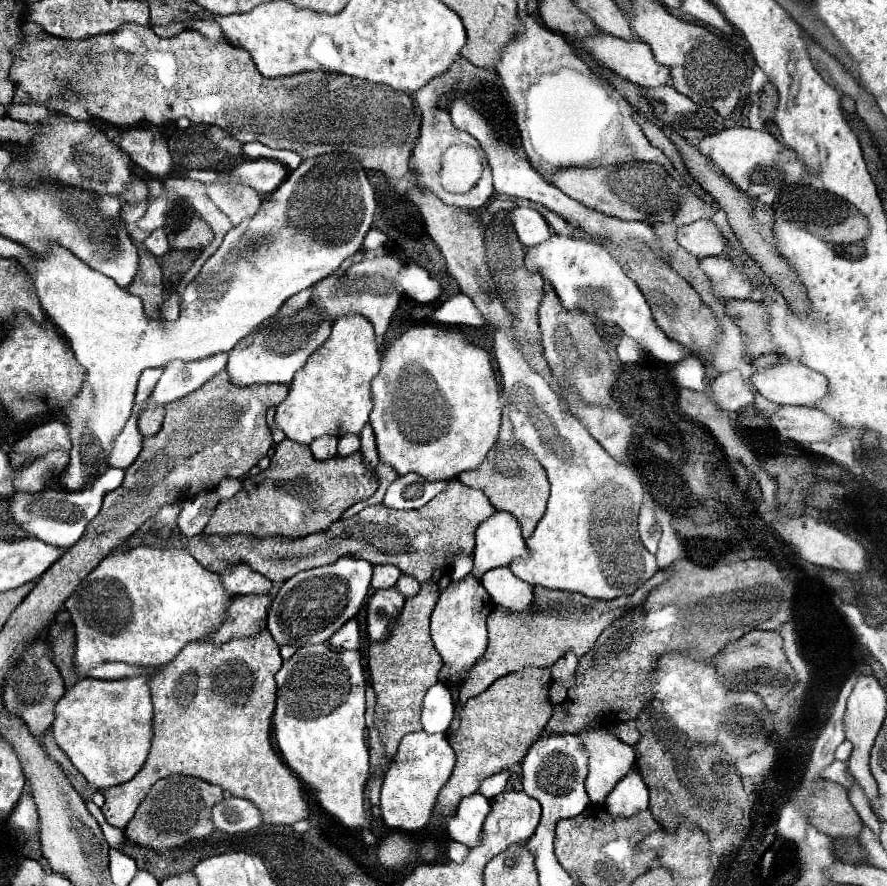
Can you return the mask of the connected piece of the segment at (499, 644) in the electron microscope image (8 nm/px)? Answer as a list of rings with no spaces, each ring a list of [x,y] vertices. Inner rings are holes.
[[[659,570],[651,580],[647,580],[641,588],[635,590],[631,596],[621,596],[615,600],[593,600],[577,592],[561,592],[551,588],[537,586],[537,610],[533,614],[505,614],[499,606],[489,616],[489,650],[485,652],[485,658],[473,666],[473,670],[465,670],[465,674],[457,674],[457,678],[449,678],[447,686],[451,692],[455,692],[455,718],[451,722],[451,730],[457,730],[459,726],[459,708],[467,702],[467,698],[473,698],[487,690],[497,678],[503,678],[515,670],[523,670],[529,666],[553,666],[565,652],[575,652],[577,658],[587,654],[597,638],[603,634],[605,628],[609,628],[617,618],[621,618],[627,610],[633,610],[641,606],[647,598],[647,594],[663,584],[671,576],[669,570]]]

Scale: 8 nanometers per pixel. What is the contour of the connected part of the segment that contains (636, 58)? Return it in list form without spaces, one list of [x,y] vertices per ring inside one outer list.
[[[597,34],[597,38],[585,38],[583,40],[583,48],[603,66],[607,66],[609,70],[613,70],[615,74],[645,86],[645,88],[657,88],[657,86],[671,86],[671,74],[669,68],[659,64],[651,52],[651,48],[645,42],[633,40],[633,42],[625,42],[623,38],[615,38],[611,34]]]

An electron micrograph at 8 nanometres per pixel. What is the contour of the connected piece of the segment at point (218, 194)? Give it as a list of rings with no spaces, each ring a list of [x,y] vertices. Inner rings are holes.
[[[225,180],[225,184],[207,186],[207,194],[219,206],[219,210],[229,216],[233,226],[237,226],[245,218],[257,214],[259,206],[261,206],[261,202],[265,198],[257,190],[253,190],[249,186],[229,184],[229,180]]]

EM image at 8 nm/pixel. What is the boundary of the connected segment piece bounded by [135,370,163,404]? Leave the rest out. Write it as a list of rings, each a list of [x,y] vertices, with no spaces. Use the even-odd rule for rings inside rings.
[[[145,370],[145,372],[141,374],[139,386],[137,386],[137,396],[135,396],[135,402],[137,402],[137,404],[141,404],[141,402],[145,402],[145,400],[149,398],[149,394],[153,392],[153,388],[155,388],[161,372],[163,372],[163,370]]]

